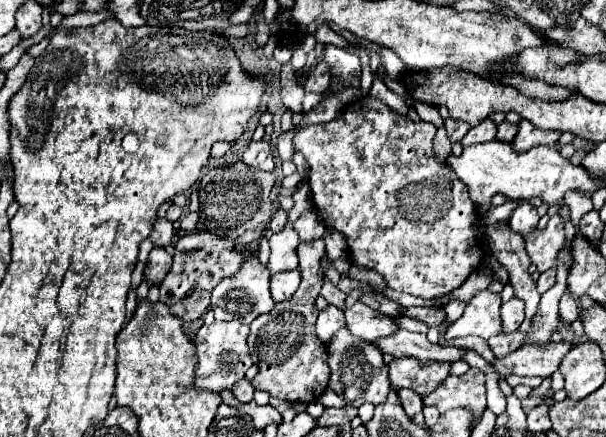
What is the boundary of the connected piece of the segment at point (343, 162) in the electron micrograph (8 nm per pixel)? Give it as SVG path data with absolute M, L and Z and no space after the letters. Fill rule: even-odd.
M364 97L350 103L342 117L328 123L306 125L294 135L296 151L300 151L310 165L308 185L312 189L318 217L324 227L346 237L346 243L352 251L352 263L380 273L386 285L394 291L410 293L422 299L448 295L452 289L460 287L484 259L484 251L474 235L474 203L470 203L466 185L458 179L458 175L454 175L454 171L450 171L450 165L440 163L434 157L434 133L436 127L432 123L412 123L386 103ZM390 175L406 175L410 183L426 183L426 179L430 179L430 183L442 183L442 191L446 191L446 215L438 215L438 219L406 219L406 215L402 215L402 203L398 203L398 191L390 187Z

